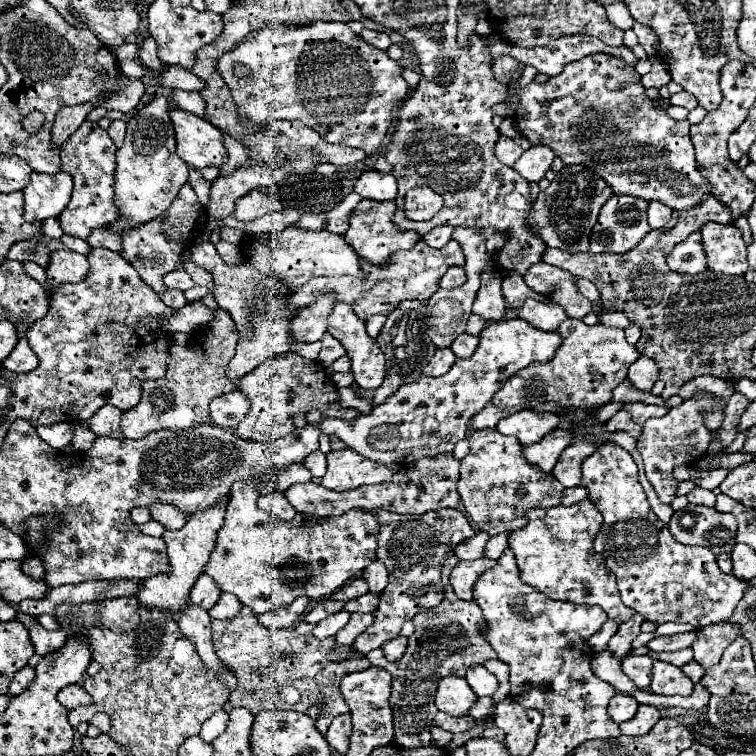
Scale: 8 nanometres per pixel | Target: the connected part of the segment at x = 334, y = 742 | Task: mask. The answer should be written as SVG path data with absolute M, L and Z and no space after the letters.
M339 715L331 721L329 725L329 731L325 735L327 743L331 745L333 751L345 755L347 753L347 747L349 747L349 735L351 735L351 715Z

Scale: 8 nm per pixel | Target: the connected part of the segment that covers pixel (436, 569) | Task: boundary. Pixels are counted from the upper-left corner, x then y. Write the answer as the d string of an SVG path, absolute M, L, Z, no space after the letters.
M371 509L371 513L381 525L377 559L389 569L389 585L379 595L381 603L373 613L373 625L355 639L355 651L363 655L381 647L383 641L395 639L401 625L411 621L421 609L439 605L439 599L443 599L441 565L451 555L455 545L463 543L463 539L469 539L475 533L465 513L459 509L439 509L423 515L397 515L383 509Z

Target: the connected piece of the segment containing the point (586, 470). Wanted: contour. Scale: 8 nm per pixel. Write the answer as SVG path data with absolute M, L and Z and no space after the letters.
M615 443L599 447L583 461L581 485L603 515L603 525L595 537L595 551L605 557L607 567L617 575L617 587L627 607L655 623L689 623L695 629L733 615L749 583L723 573L711 549L681 545L673 539L669 529L651 511L637 479L637 465L625 449Z

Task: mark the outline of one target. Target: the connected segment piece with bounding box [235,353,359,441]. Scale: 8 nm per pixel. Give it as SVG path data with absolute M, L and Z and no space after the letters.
M297 353L277 355L255 367L241 379L241 391L249 397L251 409L235 429L235 435L249 441L275 441L291 433L295 429L291 417L295 413L307 413L311 409L321 411L323 417L337 417L345 419L347 423L353 423L359 417L355 409L347 409L339 403L337 387L329 375L325 379L323 365L309 361Z

